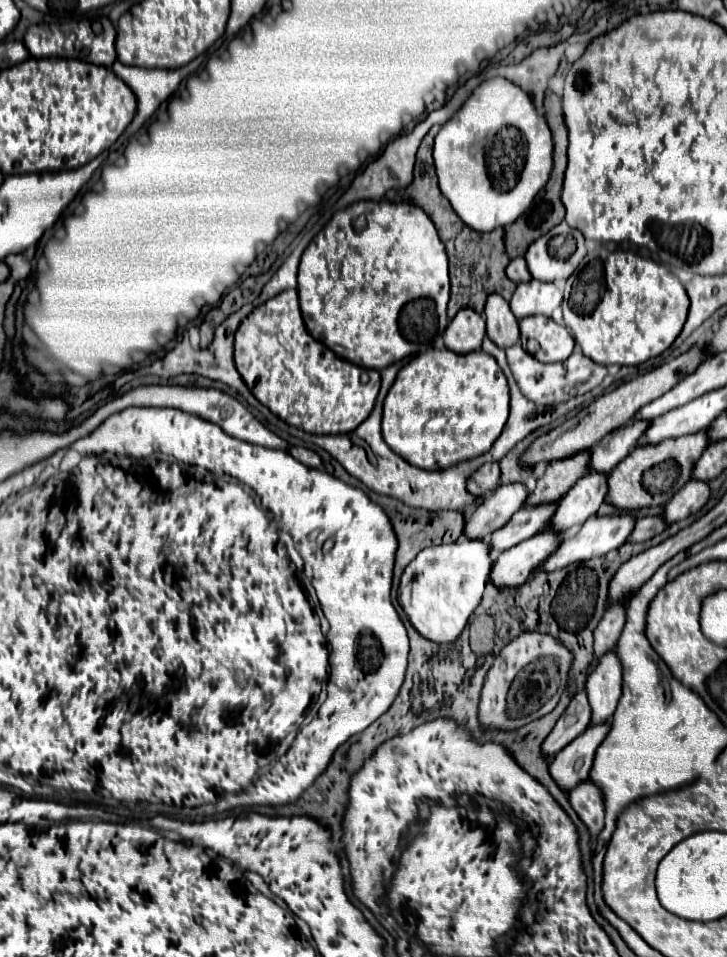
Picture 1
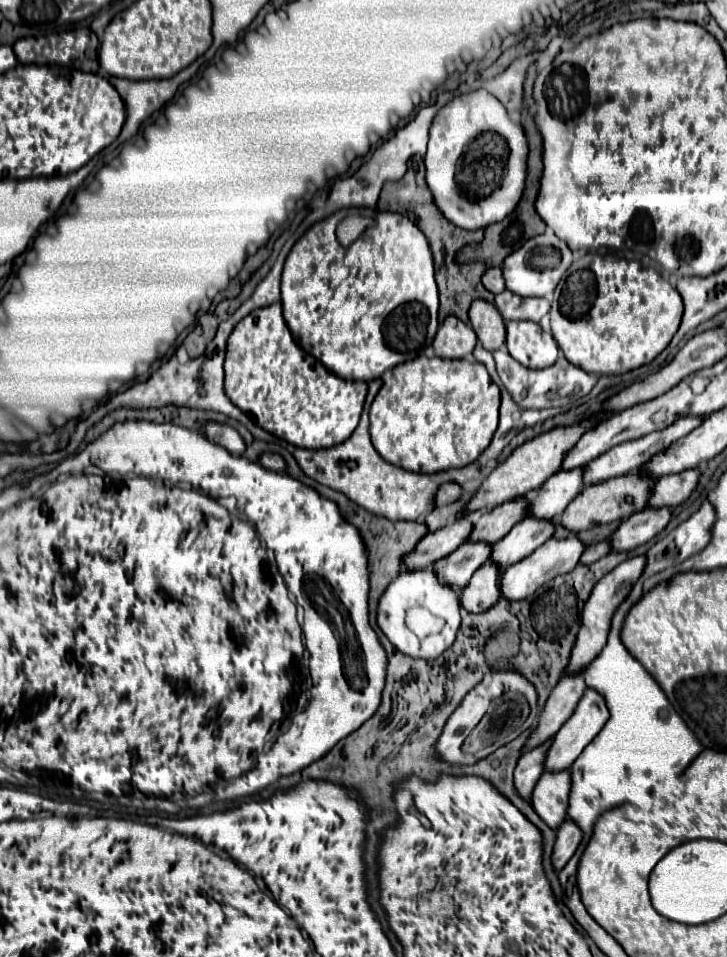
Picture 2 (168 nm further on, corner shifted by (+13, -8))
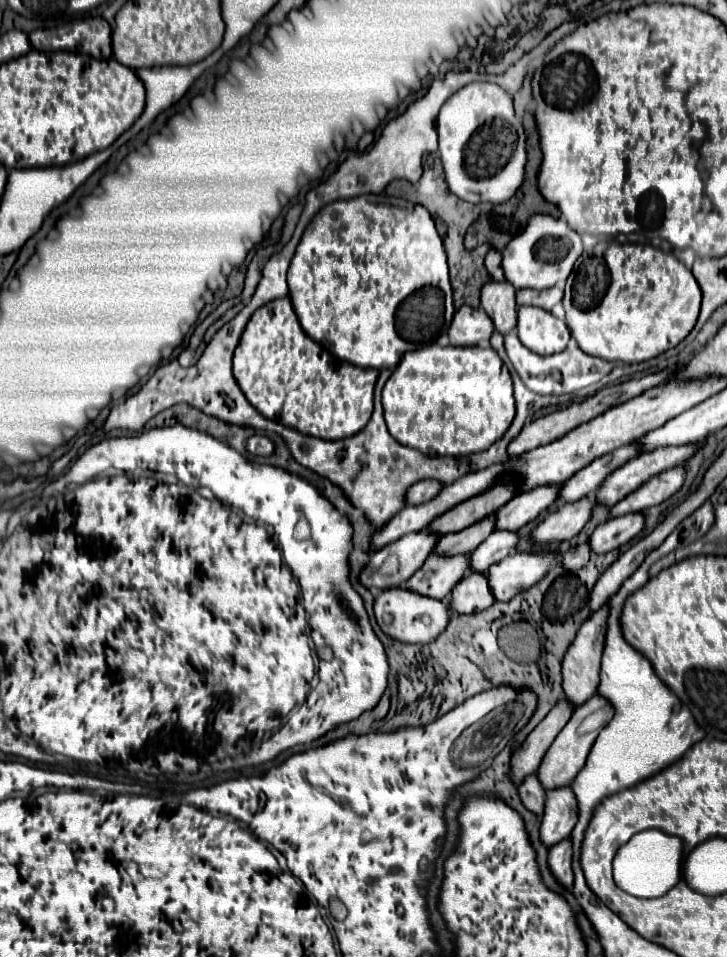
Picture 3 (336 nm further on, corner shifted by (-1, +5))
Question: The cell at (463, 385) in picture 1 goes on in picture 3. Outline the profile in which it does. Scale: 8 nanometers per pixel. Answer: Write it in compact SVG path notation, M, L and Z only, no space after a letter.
M427 346L407 352L383 388L385 422L403 446L411 446L427 456L465 456L487 450L499 440L515 418L513 384L507 366L501 362L493 348L459 348L459 346Z

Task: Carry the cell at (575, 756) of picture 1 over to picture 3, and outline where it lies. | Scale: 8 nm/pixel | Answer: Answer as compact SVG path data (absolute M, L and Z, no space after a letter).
M557 788L547 792L545 814L541 818L539 836L547 848L565 840L577 824L577 800L571 788Z

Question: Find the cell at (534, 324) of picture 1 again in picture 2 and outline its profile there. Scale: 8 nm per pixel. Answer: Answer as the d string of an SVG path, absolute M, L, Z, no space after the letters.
M533 321L507 323L507 349L513 359L533 369L553 365L553 361L557 361L559 355L559 347L553 335L545 333Z

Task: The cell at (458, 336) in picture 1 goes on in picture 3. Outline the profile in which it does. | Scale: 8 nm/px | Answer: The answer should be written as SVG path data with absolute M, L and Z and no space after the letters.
M461 306L451 322L449 340L453 346L477 346L489 342L493 334L493 320L483 308Z

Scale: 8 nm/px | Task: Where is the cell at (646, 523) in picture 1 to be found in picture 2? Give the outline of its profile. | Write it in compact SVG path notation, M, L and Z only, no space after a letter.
M605 539L605 541L601 541L601 543L589 545L587 551L583 553L581 561L583 561L583 563L593 563L593 561L597 561L597 559L609 555L609 553L611 553L611 545L609 545L609 539Z

